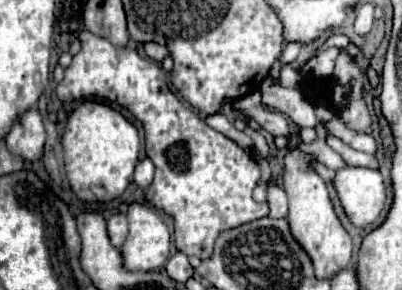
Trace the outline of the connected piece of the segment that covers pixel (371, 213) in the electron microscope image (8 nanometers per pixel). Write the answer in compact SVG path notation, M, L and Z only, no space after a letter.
M343 167L333 179L345 215L355 227L371 225L385 207L385 185L379 169Z

